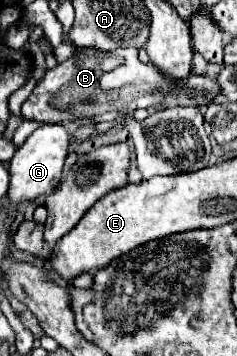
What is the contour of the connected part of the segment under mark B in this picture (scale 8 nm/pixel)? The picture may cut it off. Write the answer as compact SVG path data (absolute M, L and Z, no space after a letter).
M83 49L45 73L23 103L21 113L25 119L37 119L41 123L75 121L79 125L93 125L99 121L113 121L125 109L129 109L131 115L139 107L163 109L177 105L209 105L219 93L221 89L215 77L194 70L183 81L169 81L169 77L155 65L141 63L137 59L137 49Z

